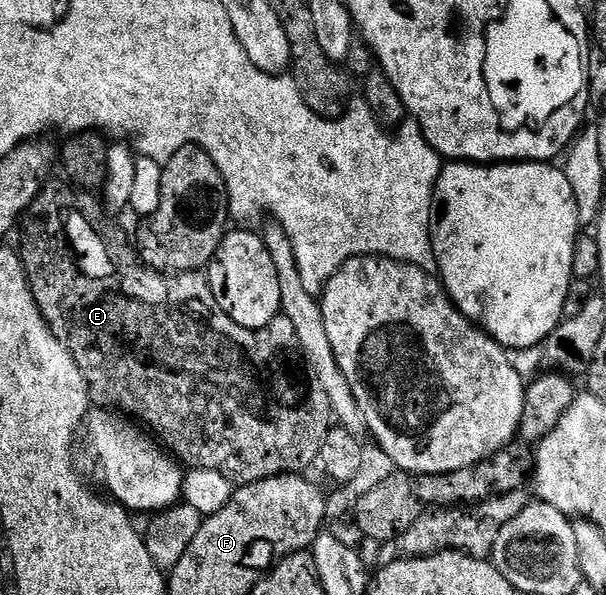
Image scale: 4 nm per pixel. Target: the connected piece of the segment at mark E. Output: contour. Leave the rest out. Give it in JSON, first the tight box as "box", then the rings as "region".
{"box":[18,184,334,486],"region":[[[56,184],[53,188],[52,185],[45,187],[44,191],[36,197],[30,214],[23,217],[24,241],[18,244],[18,248],[28,285],[34,294],[37,306],[40,307],[40,313],[44,315],[44,321],[48,323],[58,342],[62,342],[62,346],[70,350],[74,362],[78,362],[88,383],[89,397],[93,401],[104,399],[105,409],[115,410],[129,418],[135,418],[145,429],[154,433],[155,439],[181,465],[189,469],[218,470],[218,474],[222,474],[236,486],[262,482],[266,478],[275,476],[300,474],[308,470],[304,468],[310,467],[311,464],[315,465],[320,459],[320,451],[326,442],[328,432],[334,426],[334,417],[330,398],[326,398],[326,390],[310,371],[290,318],[282,314],[275,316],[270,323],[261,328],[238,326],[238,322],[234,322],[234,318],[230,318],[230,314],[226,314],[226,310],[218,306],[218,298],[214,298],[214,290],[210,290],[207,275],[203,271],[175,274],[155,272],[141,260],[137,245],[133,241],[131,244],[127,234],[107,216],[109,213],[103,203],[97,202],[93,206],[91,220],[90,217],[84,216],[83,210],[80,209],[75,196],[77,193],[71,187],[61,184]]]}

